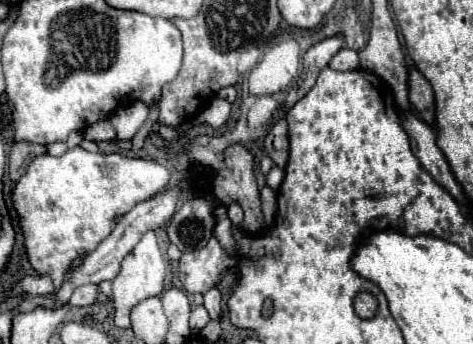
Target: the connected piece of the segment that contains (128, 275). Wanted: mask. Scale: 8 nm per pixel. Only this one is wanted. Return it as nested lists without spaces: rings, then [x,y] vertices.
[[[145,233],[141,241],[135,245],[135,249],[123,259],[121,273],[113,281],[113,303],[115,303],[115,325],[117,327],[131,327],[129,313],[131,309],[149,297],[149,293],[161,295],[165,289],[165,275],[167,275],[167,263],[161,257],[155,233]]]

